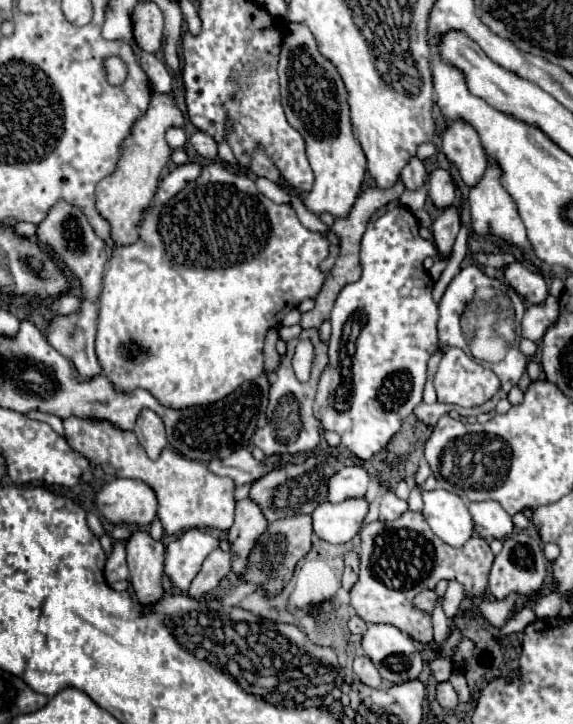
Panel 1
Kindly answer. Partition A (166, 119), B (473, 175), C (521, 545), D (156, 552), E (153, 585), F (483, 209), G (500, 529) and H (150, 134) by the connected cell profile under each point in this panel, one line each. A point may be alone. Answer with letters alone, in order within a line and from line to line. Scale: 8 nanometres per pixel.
A H
B
C
D E
F
G

